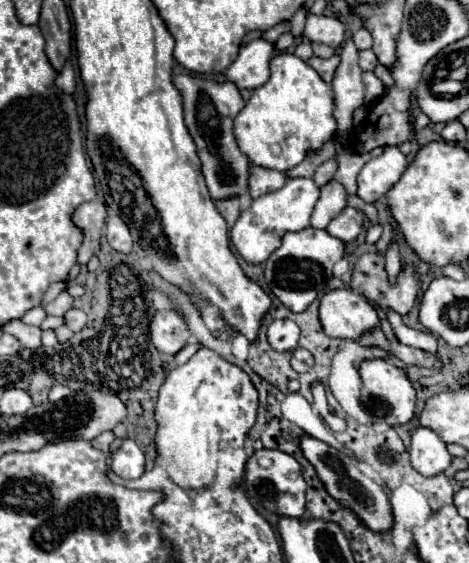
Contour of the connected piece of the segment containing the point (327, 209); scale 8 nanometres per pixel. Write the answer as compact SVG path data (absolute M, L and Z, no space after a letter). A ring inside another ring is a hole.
M328 181L320 187L320 199L312 213L312 227L326 229L326 225L346 207L346 189L338 181Z

